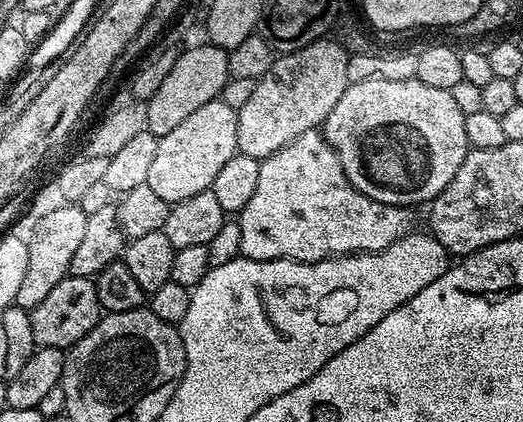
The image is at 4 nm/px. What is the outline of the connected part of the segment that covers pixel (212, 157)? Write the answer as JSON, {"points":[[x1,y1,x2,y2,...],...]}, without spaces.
{"points":[[221,97,200,105,185,121,180,121,172,133,164,133,156,145,156,158,148,186,156,197,164,197,171,205,184,203,213,188,216,177,234,155,239,154,236,141,238,112]]}

